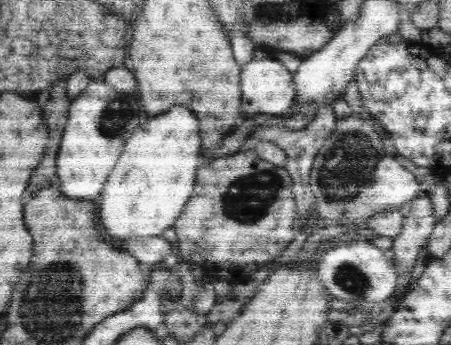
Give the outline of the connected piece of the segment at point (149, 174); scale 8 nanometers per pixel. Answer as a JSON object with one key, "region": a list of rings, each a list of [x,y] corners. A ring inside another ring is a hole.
{"region":[[[172,107],[172,111],[166,111],[162,115],[158,115],[156,119],[148,119],[144,125],[140,125],[136,129],[136,133],[132,133],[132,137],[128,139],[126,143],[126,149],[124,153],[120,155],[114,171],[110,173],[106,185],[104,185],[104,191],[102,191],[102,199],[98,203],[98,209],[100,209],[100,221],[102,225],[106,227],[106,231],[112,235],[112,237],[120,237],[120,239],[128,240],[130,238],[152,238],[162,236],[164,231],[169,228],[173,228],[178,217],[181,215],[183,208],[188,203],[188,195],[193,193],[193,184],[196,181],[196,171],[198,168],[204,164],[203,159],[200,159],[200,127],[196,127],[196,115],[192,115],[192,111],[188,111],[186,107]]]}

